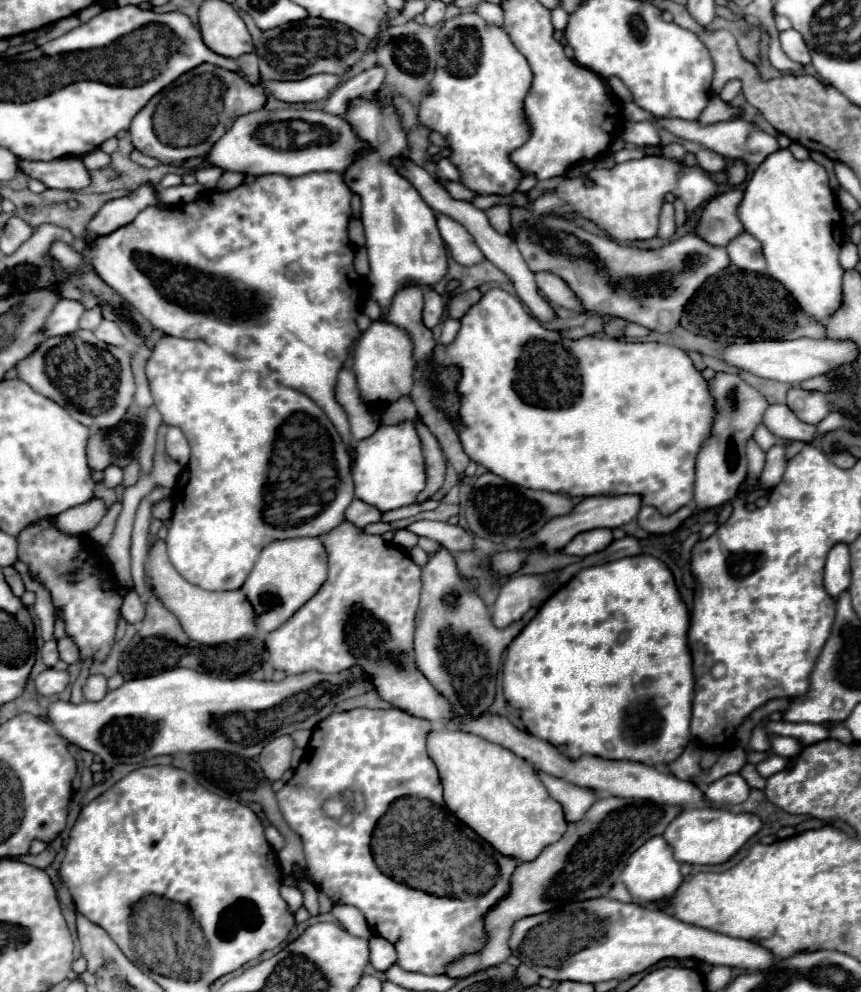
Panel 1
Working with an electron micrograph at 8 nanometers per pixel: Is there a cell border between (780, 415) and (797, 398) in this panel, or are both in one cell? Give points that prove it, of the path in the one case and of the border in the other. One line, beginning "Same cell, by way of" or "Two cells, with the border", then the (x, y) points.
Two cells, with the border (786, 404), (788, 405), (788, 408), (790, 408), (790, 410), (792, 410), (792, 412), (796, 414), (796, 416), (802, 422), (811, 425), (816, 425)

